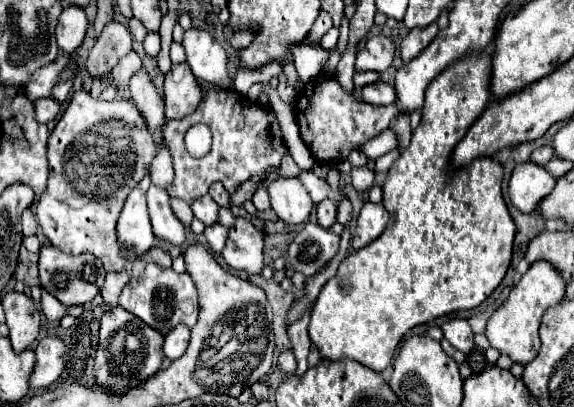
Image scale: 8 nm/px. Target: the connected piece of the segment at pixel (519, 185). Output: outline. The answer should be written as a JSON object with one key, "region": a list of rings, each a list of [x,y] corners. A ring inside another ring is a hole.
{"region":[[[533,162],[517,164],[509,180],[511,204],[521,212],[533,212],[539,200],[551,194],[553,186],[555,178],[551,178],[543,166]]]}

